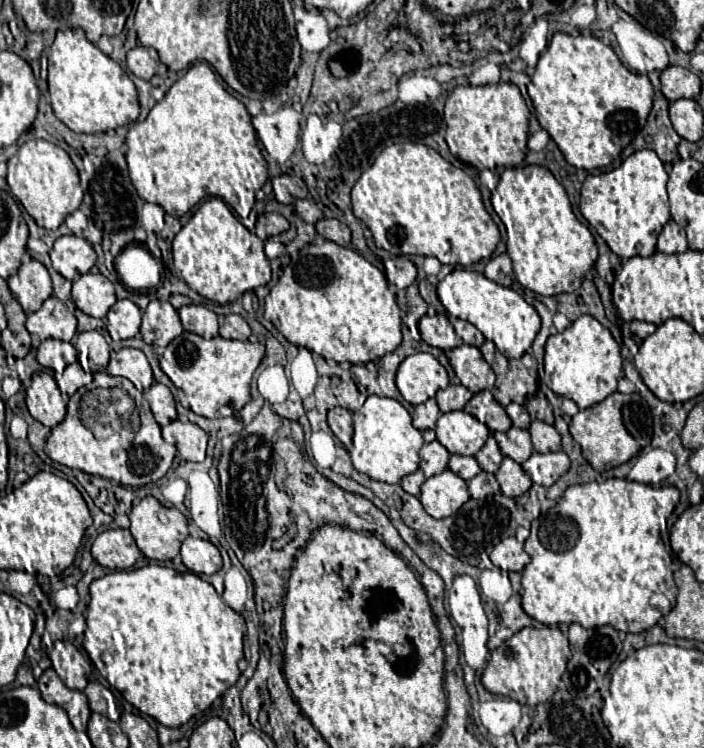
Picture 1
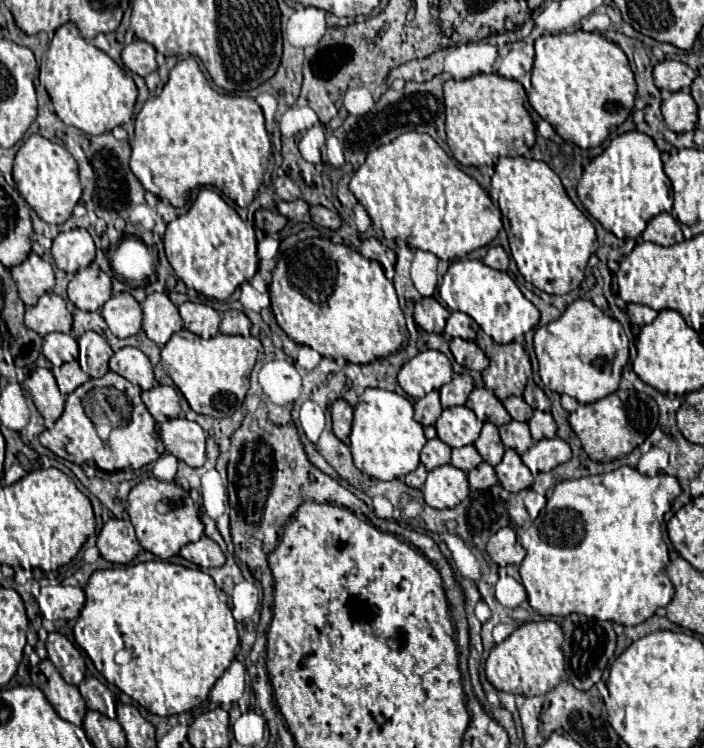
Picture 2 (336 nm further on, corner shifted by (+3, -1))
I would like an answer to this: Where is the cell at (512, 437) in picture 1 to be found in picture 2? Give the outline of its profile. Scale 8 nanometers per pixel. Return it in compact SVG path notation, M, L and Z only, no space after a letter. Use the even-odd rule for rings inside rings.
M513 420L513 422L505 424L505 426L501 426L499 434L501 434L501 442L505 444L505 448L515 450L519 456L523 456L533 446L529 426L525 422Z

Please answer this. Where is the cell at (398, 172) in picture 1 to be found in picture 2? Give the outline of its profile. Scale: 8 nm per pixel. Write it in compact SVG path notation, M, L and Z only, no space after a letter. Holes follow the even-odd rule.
M407 132L403 136L397 136L393 142L369 152L367 160L353 174L349 190L367 210L373 228L383 232L385 240L405 242L409 248L427 250L439 260L447 262L461 260L469 252L487 246L503 228L501 212L497 206L493 206L487 192L471 176L467 176L429 134Z

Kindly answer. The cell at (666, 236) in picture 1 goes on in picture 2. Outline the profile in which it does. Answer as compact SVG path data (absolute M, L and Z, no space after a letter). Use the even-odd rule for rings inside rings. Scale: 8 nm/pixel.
M663 212L647 224L643 232L643 240L659 244L659 246L673 246L673 244L683 242L683 234L681 234L679 224L673 220L673 216Z

